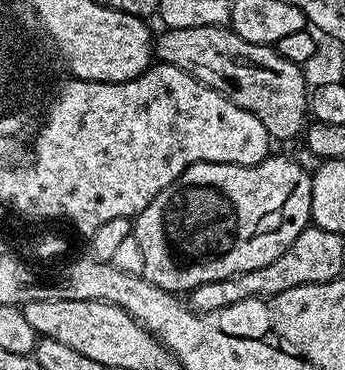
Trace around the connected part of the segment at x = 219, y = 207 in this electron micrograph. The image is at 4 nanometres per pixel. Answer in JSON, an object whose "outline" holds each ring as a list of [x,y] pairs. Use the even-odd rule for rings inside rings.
{"outline":[[[269,155],[256,165],[226,165],[223,161],[199,161],[189,166],[172,185],[165,187],[165,191],[161,191],[157,199],[153,199],[153,203],[149,203],[149,207],[145,207],[145,211],[141,211],[138,217],[134,218],[133,236],[137,239],[137,243],[141,243],[141,256],[145,259],[142,276],[147,278],[150,285],[161,287],[168,293],[183,295],[192,289],[201,287],[201,283],[213,283],[221,279],[236,277],[238,273],[245,271],[257,271],[257,267],[265,267],[273,263],[273,259],[285,255],[293,239],[297,239],[297,235],[301,235],[301,231],[307,228],[311,221],[312,174],[306,173],[290,156],[275,156]]]}

